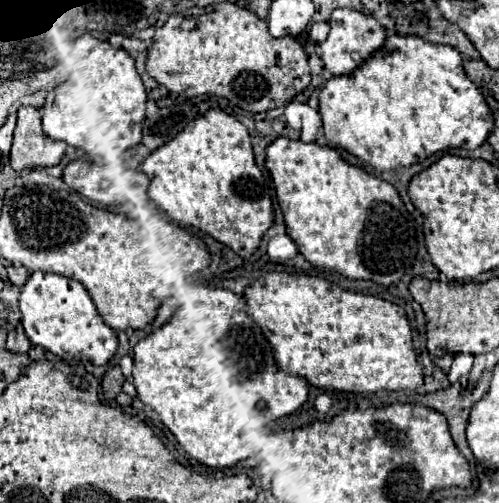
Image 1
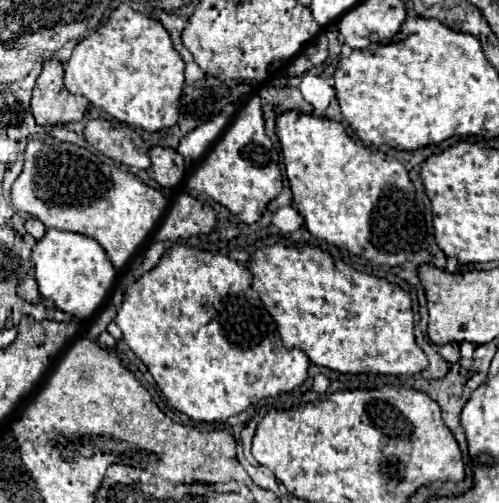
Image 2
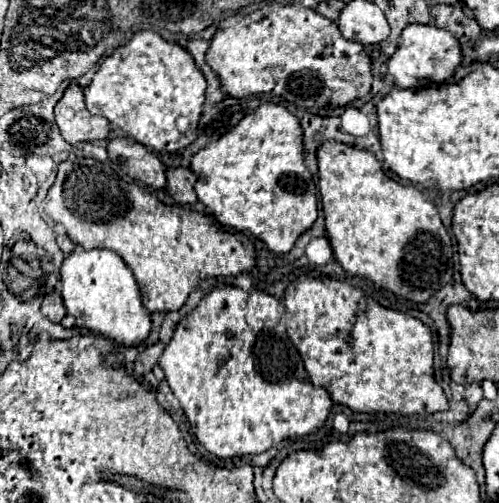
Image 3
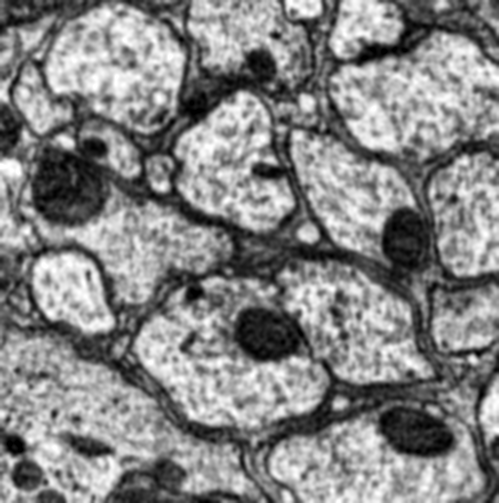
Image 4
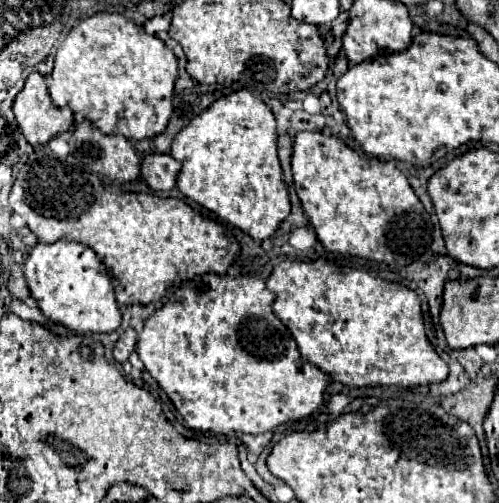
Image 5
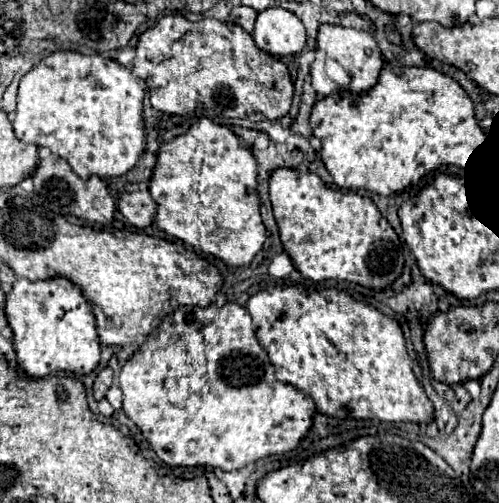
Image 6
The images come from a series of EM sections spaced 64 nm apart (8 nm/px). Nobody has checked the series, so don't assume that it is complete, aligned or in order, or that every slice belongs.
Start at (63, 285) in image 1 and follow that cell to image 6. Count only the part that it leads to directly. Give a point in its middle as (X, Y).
(54, 328)

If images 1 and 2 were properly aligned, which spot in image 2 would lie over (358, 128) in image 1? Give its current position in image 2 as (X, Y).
(370, 105)

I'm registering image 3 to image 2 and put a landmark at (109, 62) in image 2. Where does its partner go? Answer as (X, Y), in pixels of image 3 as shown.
(128, 86)

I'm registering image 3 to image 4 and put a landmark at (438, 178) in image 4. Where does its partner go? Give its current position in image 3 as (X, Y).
(466, 209)

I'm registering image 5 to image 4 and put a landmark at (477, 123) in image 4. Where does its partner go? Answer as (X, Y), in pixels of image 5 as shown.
(475, 122)

